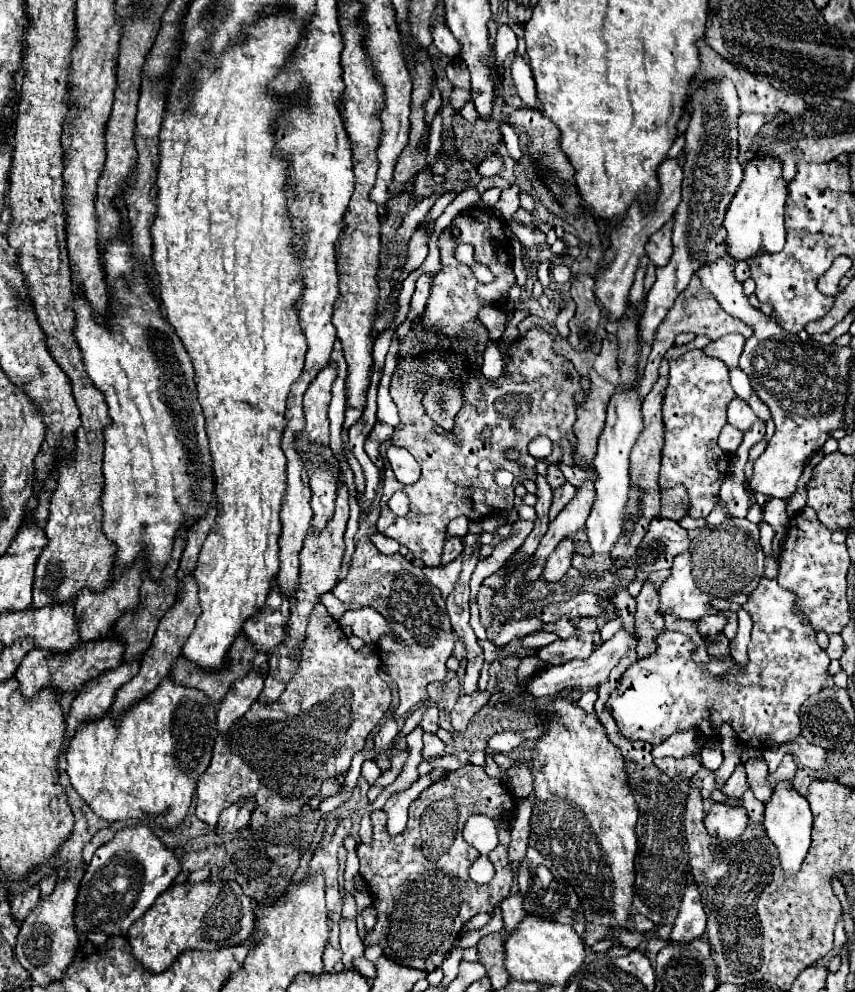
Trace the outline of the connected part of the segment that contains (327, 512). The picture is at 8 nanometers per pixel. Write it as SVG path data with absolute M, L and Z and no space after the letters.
M330 362L326 368L320 370L316 380L310 384L310 388L304 394L304 416L306 416L306 426L304 430L296 436L294 446L296 452L300 454L304 468L310 478L310 488L312 488L312 528L314 532L324 530L328 520L332 520L334 514L334 502L336 502L336 490L338 490L338 478L340 478L340 464L330 450L330 420L328 420L328 406L332 400L332 384L336 380L336 362Z

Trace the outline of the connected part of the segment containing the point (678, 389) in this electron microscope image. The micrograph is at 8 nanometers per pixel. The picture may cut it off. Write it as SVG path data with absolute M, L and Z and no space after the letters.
M692 350L670 362L668 388L662 406L666 440L662 450L660 488L684 484L690 494L692 518L706 518L712 512L720 484L728 474L730 456L720 450L718 436L726 424L726 408L732 398L736 398L736 394L730 386L728 368L718 358L706 356L702 350Z

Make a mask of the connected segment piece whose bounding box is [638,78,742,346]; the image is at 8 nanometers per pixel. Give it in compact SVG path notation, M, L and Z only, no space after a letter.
M728 78L706 82L702 88L698 88L690 96L690 104L692 104L690 106L692 120L686 128L686 146L684 146L684 150L688 152L688 158L686 158L686 164L684 164L682 202L676 208L674 230L672 230L674 254L672 254L672 258L666 266L656 268L656 282L650 288L650 292L646 294L644 312L640 314L640 320L638 320L638 340L640 340L640 344L650 344L650 346L654 344L654 336L656 336L656 330L658 330L660 322L664 322L664 318L670 312L670 308L674 306L674 300L678 298L678 294L688 286L688 282L696 274L696 270L700 266L706 266L710 254L714 254L716 244L718 244L716 234L722 228L726 208L728 208L730 200L734 198L734 194L738 190L738 182L742 180L742 166L738 162L738 130L736 130L740 108L738 108L738 96L736 96L734 84Z

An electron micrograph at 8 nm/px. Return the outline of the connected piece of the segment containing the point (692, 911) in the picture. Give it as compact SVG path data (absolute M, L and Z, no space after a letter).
M692 882L686 886L686 892L682 896L680 912L672 928L672 942L690 942L704 934L706 928L706 912L702 902L702 890Z

